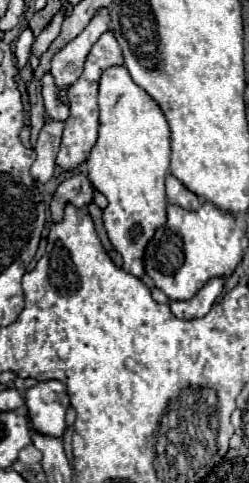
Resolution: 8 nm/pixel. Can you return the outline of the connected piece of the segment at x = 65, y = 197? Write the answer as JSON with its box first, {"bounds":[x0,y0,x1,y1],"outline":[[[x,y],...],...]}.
{"bounds":[50,173,94,223],"outline":[[[78,173],[78,175],[72,175],[72,177],[64,179],[58,185],[58,189],[56,189],[56,193],[52,195],[52,201],[50,201],[52,223],[62,221],[62,211],[64,211],[66,203],[70,203],[78,209],[92,203],[92,193],[94,193],[94,187],[88,181],[88,177]]]}

